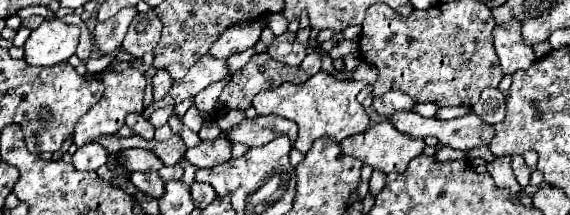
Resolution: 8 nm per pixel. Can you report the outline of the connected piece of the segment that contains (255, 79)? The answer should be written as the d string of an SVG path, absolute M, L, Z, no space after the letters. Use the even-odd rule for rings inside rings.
M266 52L254 54L250 62L230 78L230 84L226 85L218 98L214 114L218 114L224 108L246 112L252 106L252 98L258 92L270 90L276 84L302 84L306 80L308 74L302 68L292 68L282 62L276 62Z

